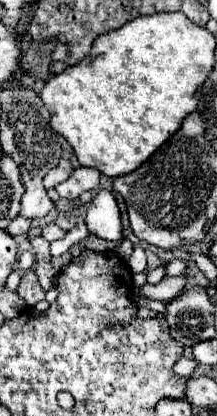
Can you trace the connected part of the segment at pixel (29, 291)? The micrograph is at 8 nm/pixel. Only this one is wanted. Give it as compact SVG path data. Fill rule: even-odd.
M32 269L32 271L26 271L26 273L22 275L22 281L20 281L18 293L24 297L24 301L26 301L30 307L34 307L38 301L44 299L46 291L40 287L34 269Z

